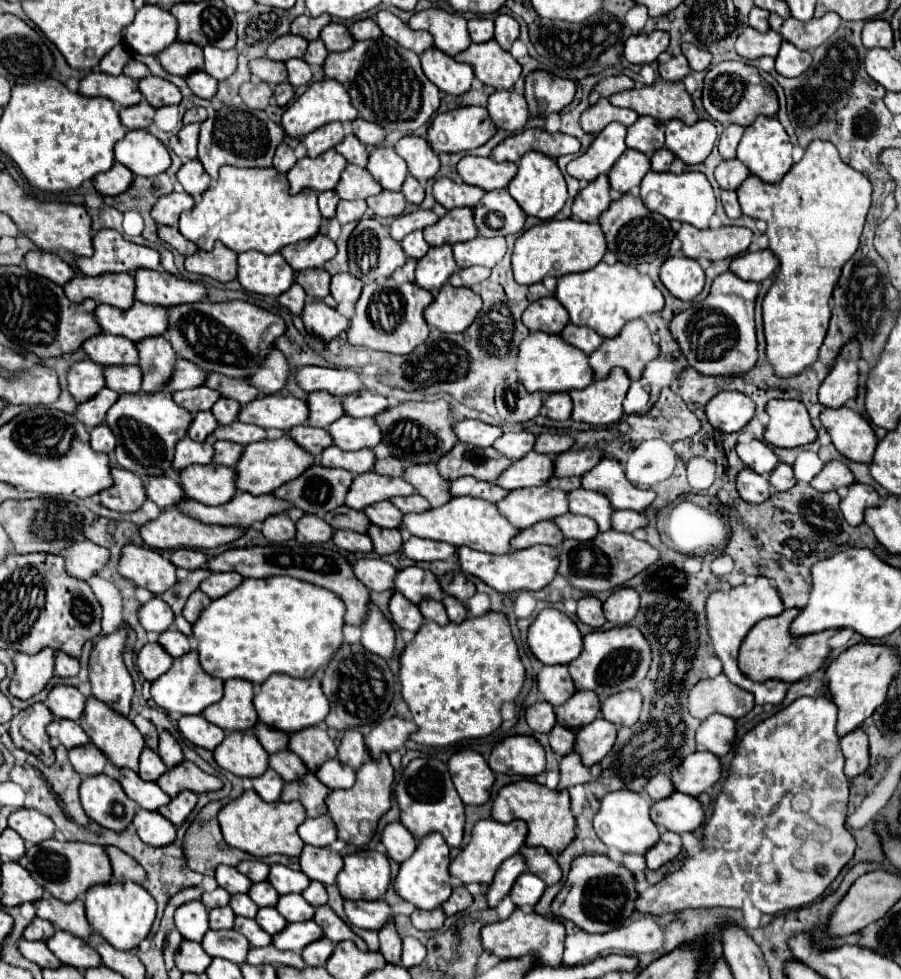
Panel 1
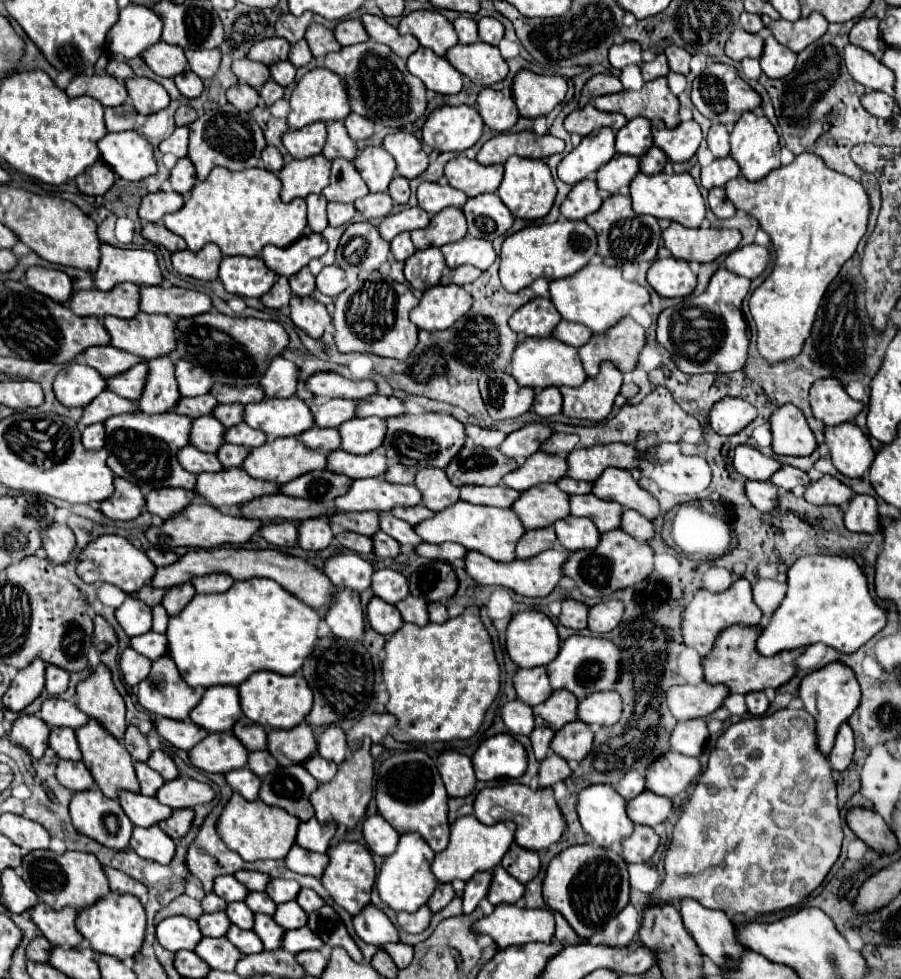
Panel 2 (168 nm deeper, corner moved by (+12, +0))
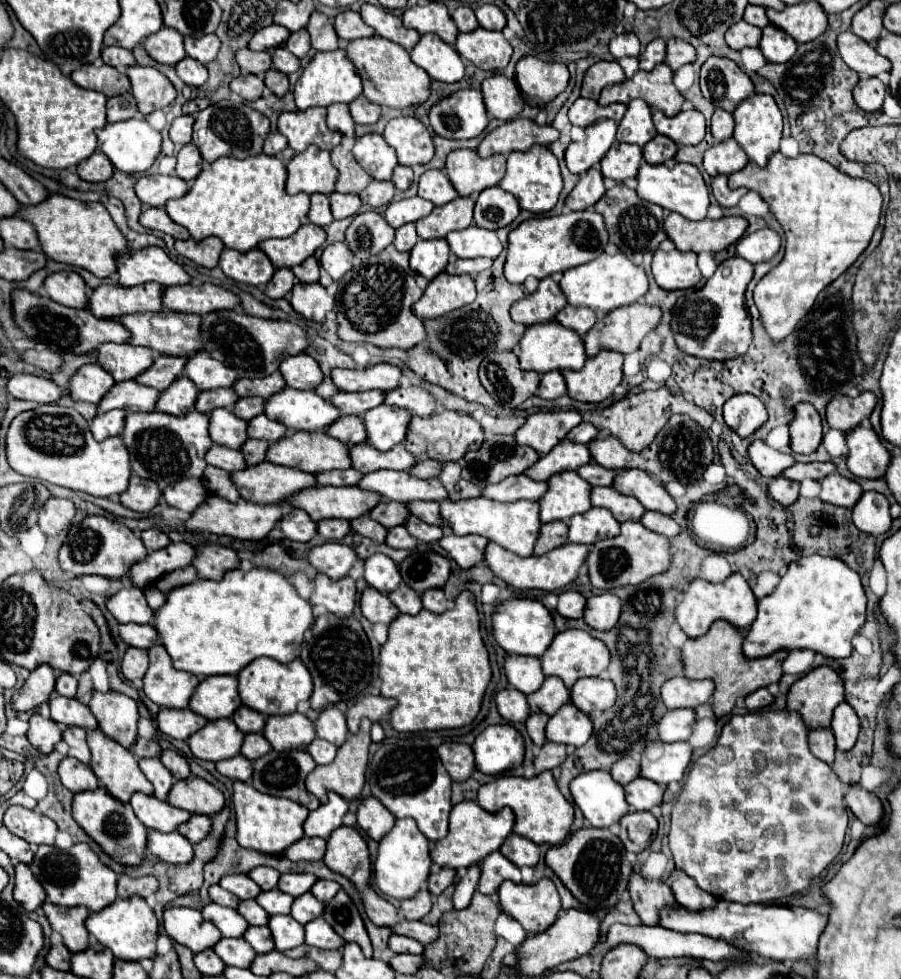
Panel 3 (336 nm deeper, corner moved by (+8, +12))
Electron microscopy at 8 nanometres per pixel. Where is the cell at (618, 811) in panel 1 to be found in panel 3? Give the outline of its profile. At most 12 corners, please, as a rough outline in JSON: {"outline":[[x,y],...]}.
{"outline":[[609,771],[581,773],[569,787],[593,827],[613,827],[629,811]]}

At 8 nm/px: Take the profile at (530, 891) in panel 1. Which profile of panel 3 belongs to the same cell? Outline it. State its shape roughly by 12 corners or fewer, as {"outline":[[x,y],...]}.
{"outline":[[499,851],[481,863],[479,891],[497,893],[503,881],[521,883],[521,871]]}

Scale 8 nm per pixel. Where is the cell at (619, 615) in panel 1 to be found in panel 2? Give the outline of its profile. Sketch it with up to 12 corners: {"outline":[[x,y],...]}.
{"outline":[[601,601],[589,609],[593,633],[613,631],[623,617],[623,603]]}

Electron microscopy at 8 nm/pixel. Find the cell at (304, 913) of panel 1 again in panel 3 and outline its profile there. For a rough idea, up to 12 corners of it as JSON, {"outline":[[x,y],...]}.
{"outline":[[311,893],[295,897],[291,917],[305,925],[323,909]]}

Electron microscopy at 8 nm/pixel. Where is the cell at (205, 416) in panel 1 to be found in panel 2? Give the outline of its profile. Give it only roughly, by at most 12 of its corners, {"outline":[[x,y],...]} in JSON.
{"outline":[[205,415],[193,421],[191,445],[217,453],[225,427]]}

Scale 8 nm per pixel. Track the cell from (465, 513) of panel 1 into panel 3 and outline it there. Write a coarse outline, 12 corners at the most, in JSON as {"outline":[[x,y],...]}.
{"outline":[[443,501],[453,535],[533,555],[539,503]]}

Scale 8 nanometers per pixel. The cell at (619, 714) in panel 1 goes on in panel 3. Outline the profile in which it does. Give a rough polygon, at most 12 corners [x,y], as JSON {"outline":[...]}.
{"outline":[[585,677],[571,701],[587,715],[617,701],[613,681]]}

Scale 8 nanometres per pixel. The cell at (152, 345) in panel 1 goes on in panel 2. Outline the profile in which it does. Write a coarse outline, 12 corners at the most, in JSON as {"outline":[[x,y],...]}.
{"outline":[[169,357],[147,361],[149,377],[139,409],[173,411],[181,399]]}

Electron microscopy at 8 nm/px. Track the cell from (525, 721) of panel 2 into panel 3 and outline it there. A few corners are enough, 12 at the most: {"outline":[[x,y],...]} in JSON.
{"outline":[[503,689],[495,697],[509,721],[525,721],[531,711],[527,695]]}

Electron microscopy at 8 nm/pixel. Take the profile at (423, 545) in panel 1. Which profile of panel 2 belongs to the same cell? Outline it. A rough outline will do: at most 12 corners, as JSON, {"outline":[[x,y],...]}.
{"outline":[[421,543],[421,557],[453,563],[465,559],[467,549],[457,543]]}

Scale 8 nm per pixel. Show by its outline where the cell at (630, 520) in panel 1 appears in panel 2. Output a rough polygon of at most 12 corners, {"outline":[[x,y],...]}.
{"outline":[[627,509],[621,529],[637,541],[655,537],[653,523]]}

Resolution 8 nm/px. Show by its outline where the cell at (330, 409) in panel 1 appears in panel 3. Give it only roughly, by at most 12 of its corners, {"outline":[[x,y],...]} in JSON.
{"outline":[[337,391],[329,403],[361,415],[383,403],[381,391]]}

